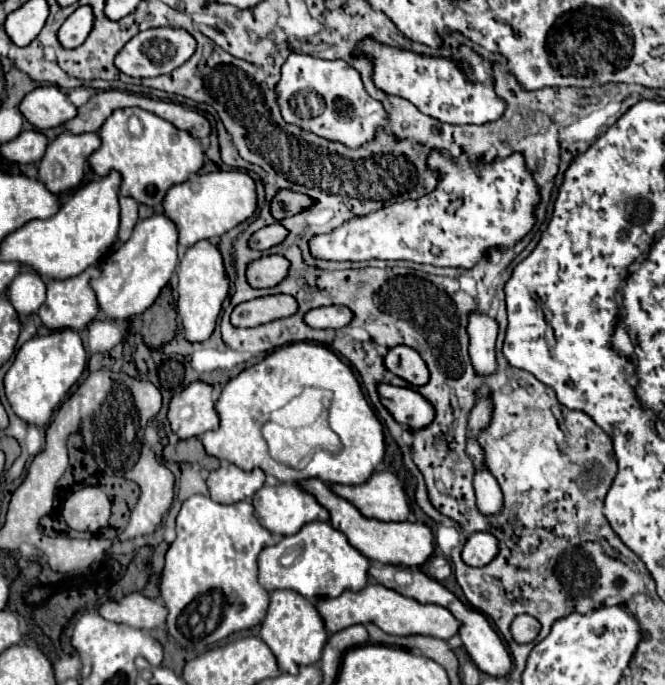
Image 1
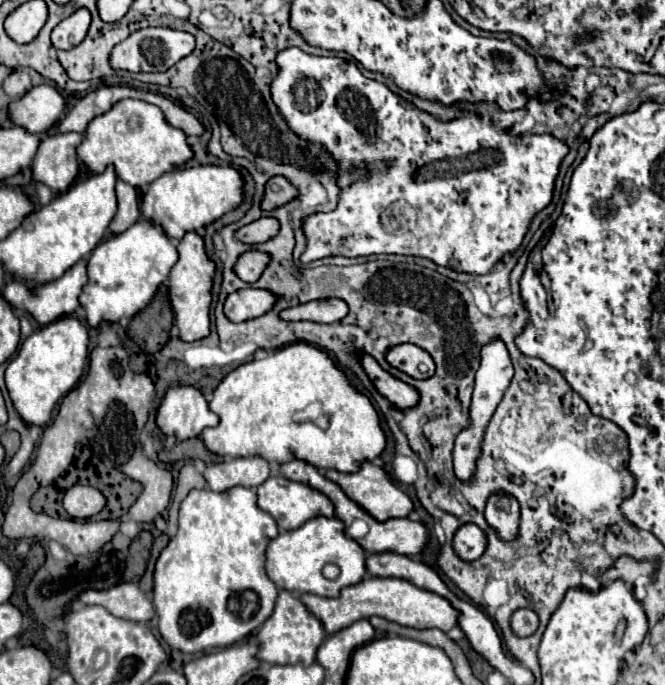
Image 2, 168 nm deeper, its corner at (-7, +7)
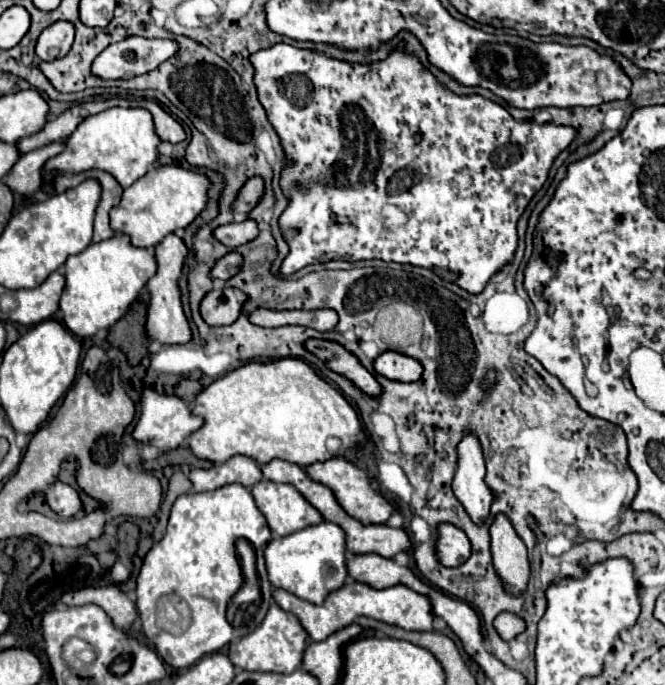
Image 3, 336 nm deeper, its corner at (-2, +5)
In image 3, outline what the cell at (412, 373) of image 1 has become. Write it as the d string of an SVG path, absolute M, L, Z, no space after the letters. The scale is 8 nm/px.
M399 352L379 354L373 362L373 368L377 374L397 382L415 382L421 378L421 372L423 372L423 366L415 358Z

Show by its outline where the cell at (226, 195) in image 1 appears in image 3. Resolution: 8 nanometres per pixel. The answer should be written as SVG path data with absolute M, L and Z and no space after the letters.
M157 166L123 190L119 204L111 210L111 228L127 234L133 246L155 248L167 234L187 228L207 204L207 176L181 166Z

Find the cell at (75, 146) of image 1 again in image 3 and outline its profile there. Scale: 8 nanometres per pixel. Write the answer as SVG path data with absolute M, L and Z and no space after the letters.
M53 142L49 146L31 150L27 154L21 154L15 166L11 168L11 174L3 178L3 182L9 186L13 194L23 194L23 196L33 196L41 188L41 168L43 164L61 154L65 148L63 142Z

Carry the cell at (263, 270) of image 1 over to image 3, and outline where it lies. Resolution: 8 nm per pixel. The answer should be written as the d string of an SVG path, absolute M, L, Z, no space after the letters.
M229 252L223 258L219 258L215 262L215 266L211 268L211 278L219 278L219 280L229 280L231 276L235 276L241 268L241 256L237 252Z

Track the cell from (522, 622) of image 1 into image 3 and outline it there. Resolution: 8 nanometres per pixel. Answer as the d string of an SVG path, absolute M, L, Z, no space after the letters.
M503 612L495 618L493 622L497 634L503 638L503 640L513 640L517 634L521 634L525 630L525 622L515 616L515 614L509 614L509 612Z

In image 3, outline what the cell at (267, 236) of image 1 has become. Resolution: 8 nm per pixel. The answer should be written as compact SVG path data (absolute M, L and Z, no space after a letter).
M243 220L243 222L231 222L225 226L219 226L213 230L213 236L225 244L227 248L237 248L241 244L247 244L259 234L255 220Z

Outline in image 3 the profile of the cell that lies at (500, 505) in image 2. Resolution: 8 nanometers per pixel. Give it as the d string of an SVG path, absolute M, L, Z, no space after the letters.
M495 516L491 524L493 566L509 594L523 594L529 582L529 558L523 540L513 530L507 516Z

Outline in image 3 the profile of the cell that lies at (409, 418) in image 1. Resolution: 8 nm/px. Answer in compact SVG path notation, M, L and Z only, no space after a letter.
M307 340L305 350L315 354L319 360L323 360L329 370L333 370L333 372L341 374L343 378L347 378L349 382L353 382L361 392L365 392L369 396L377 396L381 392L373 374L369 374L361 366L361 362L351 352L347 352L343 346L329 342L329 340Z

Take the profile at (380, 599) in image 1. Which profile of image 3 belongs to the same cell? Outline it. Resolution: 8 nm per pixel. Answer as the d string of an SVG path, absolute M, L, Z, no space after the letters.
M347 582L339 590L333 590L331 594L327 594L325 602L319 606L305 602L285 590L275 590L273 600L283 610L293 612L299 618L301 626L305 628L305 632L309 634L309 638L313 642L329 638L333 632L349 626L359 616L369 616L369 618L399 626L403 630L433 630L433 612L431 612L429 600L423 594L417 594L415 590L411 590L407 586L391 586L385 590L375 590L361 582Z

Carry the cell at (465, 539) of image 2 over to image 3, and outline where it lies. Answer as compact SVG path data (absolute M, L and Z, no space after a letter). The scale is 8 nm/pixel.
M443 522L437 528L435 554L443 566L459 566L471 556L469 538L457 526Z

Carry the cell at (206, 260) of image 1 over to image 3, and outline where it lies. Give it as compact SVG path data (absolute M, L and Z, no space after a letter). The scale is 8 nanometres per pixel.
M169 234L167 238L163 238L163 242L159 242L159 246L155 246L157 274L147 282L149 304L147 304L145 332L147 332L149 340L157 340L161 344L185 344L191 340L191 330L189 330L187 318L183 314L181 294L177 288L177 278L181 276L185 254L187 254L187 248L185 248L183 240L177 238L175 234Z

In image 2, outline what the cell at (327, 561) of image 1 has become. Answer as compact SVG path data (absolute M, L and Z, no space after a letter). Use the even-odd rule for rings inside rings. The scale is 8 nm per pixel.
M312 518L296 530L284 532L274 538L266 548L266 574L268 578L284 590L290 592L310 592L318 596L338 596L342 588L358 584L366 574L366 554L360 544L346 536L346 528L338 518ZM332 562L340 568L336 580L328 580L322 574L322 568Z

